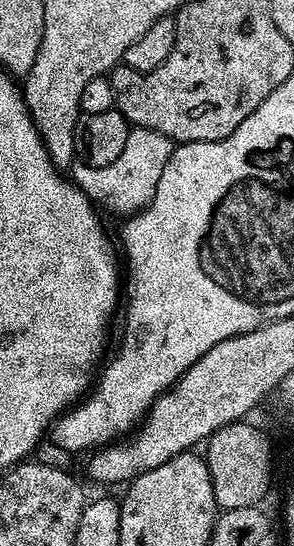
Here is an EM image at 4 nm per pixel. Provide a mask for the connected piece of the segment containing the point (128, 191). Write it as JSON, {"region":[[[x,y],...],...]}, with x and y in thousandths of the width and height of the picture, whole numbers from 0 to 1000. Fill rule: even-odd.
{"region":[[[446,233],[435,260],[422,260],[422,275],[395,288],[395,297],[367,297],[367,304],[337,308],[255,306],[248,335],[262,337],[323,375],[350,374],[367,386],[405,388],[415,399],[439,399],[517,370],[531,341],[544,341],[544,319],[558,319],[558,304],[571,304],[571,289],[585,289],[595,269],[595,258],[531,238]]]}

